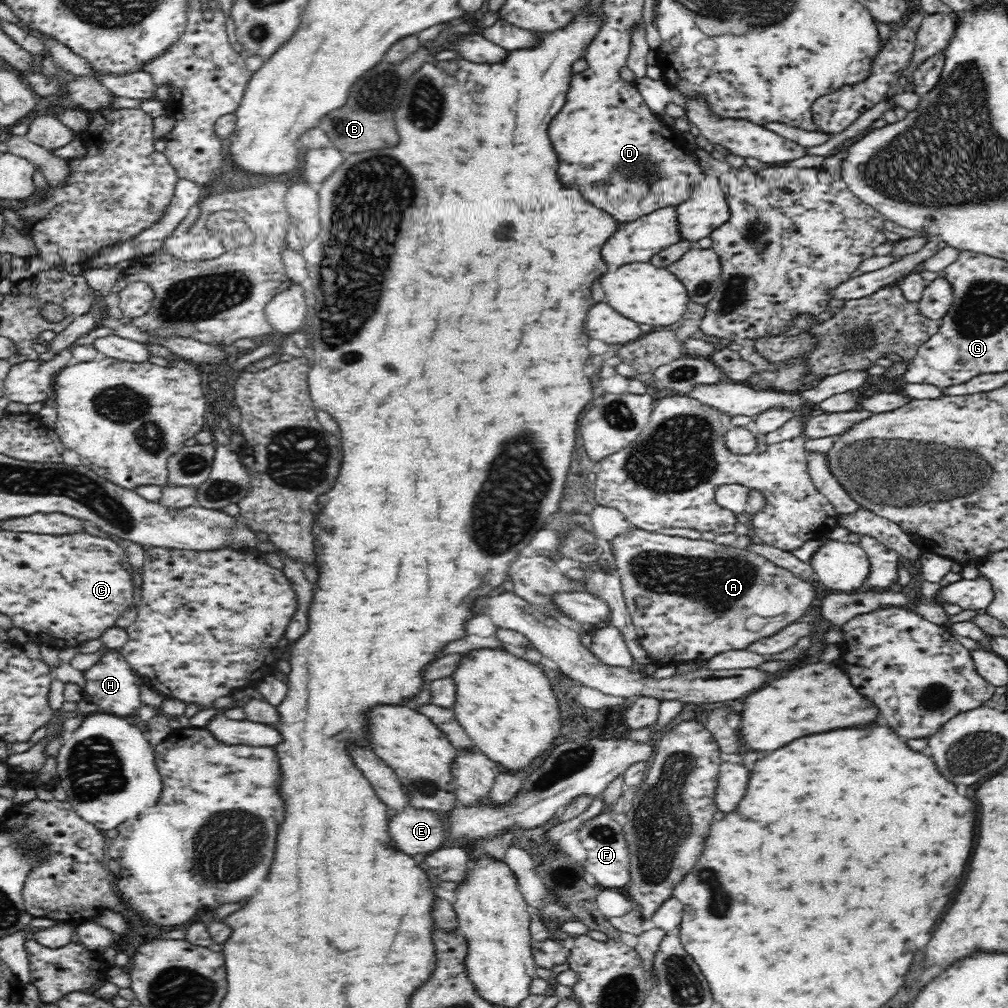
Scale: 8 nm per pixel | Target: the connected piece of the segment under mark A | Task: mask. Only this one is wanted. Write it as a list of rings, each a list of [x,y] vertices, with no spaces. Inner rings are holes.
[[[633,527],[630,532],[626,534],[618,534],[614,536],[612,540],[609,541],[613,557],[611,559],[612,571],[618,575],[622,585],[622,596],[624,597],[624,602],[626,603],[626,608],[630,613],[630,618],[632,619],[632,624],[636,629],[636,634],[638,634],[638,639],[642,648],[646,649],[648,657],[652,659],[652,664],[659,666],[678,666],[681,663],[688,663],[690,661],[700,663],[703,660],[710,660],[716,654],[721,652],[726,652],[729,650],[744,650],[750,647],[750,644],[758,642],[765,637],[773,636],[782,628],[786,628],[789,624],[795,623],[798,620],[803,620],[810,612],[812,600],[816,598],[816,592],[814,591],[813,583],[804,580],[794,573],[788,571],[785,567],[780,567],[758,553],[755,553],[750,548],[747,550],[740,550],[733,545],[720,545],[714,543],[714,541],[706,540],[696,540],[691,538],[684,538],[683,536],[670,536],[662,532],[648,532],[642,529]],[[637,596],[644,596],[650,600],[649,604],[645,607],[640,607],[636,604],[634,600]],[[776,608],[786,608],[786,612],[782,610],[782,614],[768,614],[768,616],[762,616],[760,612],[756,610],[776,610]]]

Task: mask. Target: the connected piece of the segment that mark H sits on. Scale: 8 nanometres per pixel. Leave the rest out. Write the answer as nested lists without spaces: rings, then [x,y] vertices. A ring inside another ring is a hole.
[[[104,650],[98,661],[83,673],[85,678],[83,698],[100,706],[102,711],[127,717],[134,714],[140,706],[140,686],[145,683],[145,680],[138,679],[132,673],[131,666],[118,650]]]

